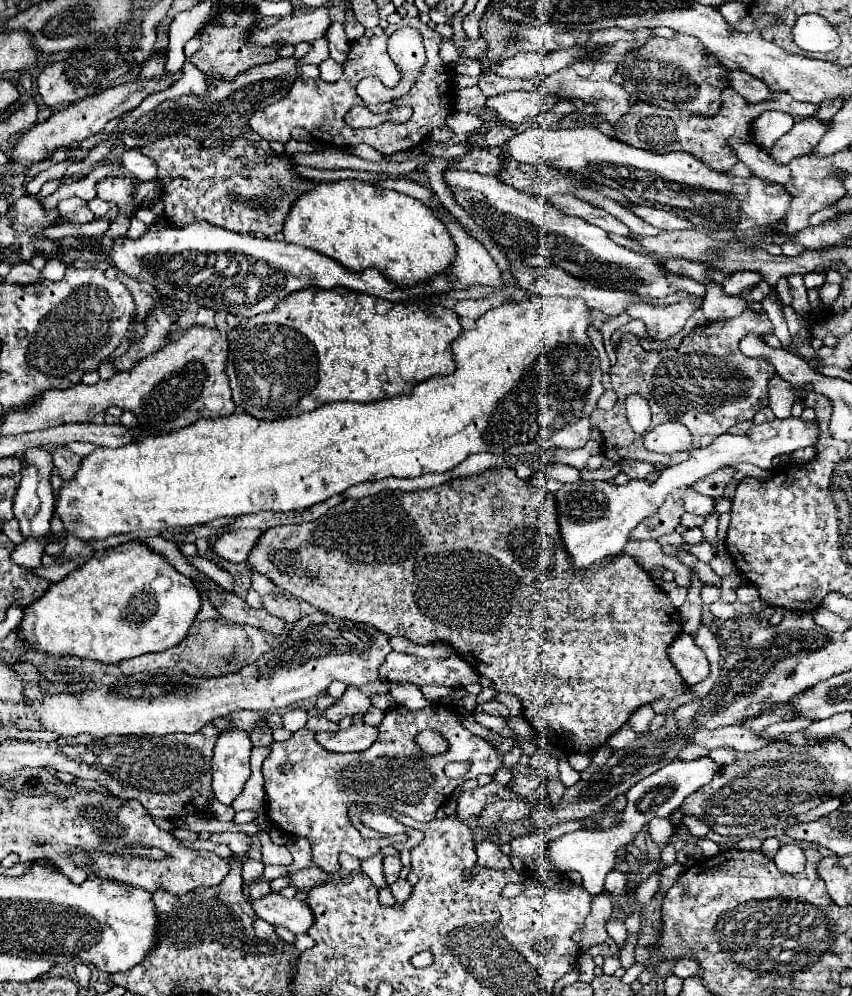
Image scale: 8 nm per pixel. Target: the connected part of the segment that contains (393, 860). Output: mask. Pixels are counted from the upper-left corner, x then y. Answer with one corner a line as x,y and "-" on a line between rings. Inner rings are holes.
386,856
384,862
382,862
382,866
384,866
384,878
386,878
388,884
392,884
392,882
396,882
400,878
402,862
400,862
398,856

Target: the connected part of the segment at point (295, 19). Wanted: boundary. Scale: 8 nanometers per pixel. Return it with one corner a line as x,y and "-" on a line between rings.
328,6
298,8
286,18
260,16
252,34
252,42
260,46
298,44
322,38
332,24

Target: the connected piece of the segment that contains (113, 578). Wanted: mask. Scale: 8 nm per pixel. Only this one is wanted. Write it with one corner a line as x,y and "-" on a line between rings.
126,542
108,548
102,556
92,556
78,570
70,572
60,582
52,584
46,594
24,610
20,636
34,648
56,656
80,656
98,662
120,662
148,652
162,652
186,638
190,624
198,616
202,598
194,582
180,572
158,552
142,542

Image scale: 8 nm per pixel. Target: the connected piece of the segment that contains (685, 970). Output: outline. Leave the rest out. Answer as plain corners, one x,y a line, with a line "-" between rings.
678,958
676,964
674,964
674,974
678,978
682,978
682,980
686,980
690,976
698,976
700,970
702,970
700,964
696,960
692,960
692,958

